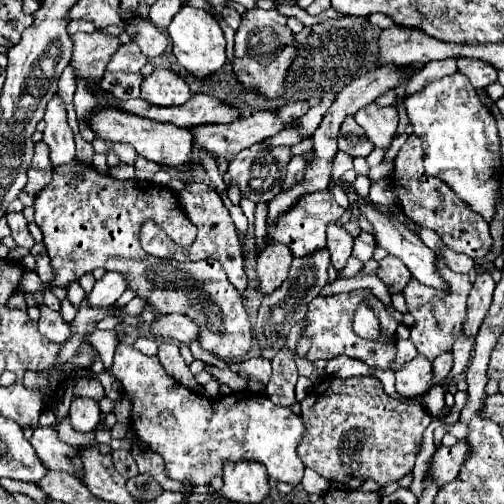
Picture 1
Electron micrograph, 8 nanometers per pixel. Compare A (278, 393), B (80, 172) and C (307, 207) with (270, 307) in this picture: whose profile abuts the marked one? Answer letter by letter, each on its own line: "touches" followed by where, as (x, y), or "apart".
A: touches (278, 353)
B: touches (252, 332)
C: touches (310, 253)

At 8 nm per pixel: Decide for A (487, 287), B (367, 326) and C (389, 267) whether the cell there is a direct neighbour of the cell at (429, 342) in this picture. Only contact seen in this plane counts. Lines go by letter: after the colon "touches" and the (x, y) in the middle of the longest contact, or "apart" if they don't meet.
A: touches (466, 309)
B: apart
C: touches (405, 284)

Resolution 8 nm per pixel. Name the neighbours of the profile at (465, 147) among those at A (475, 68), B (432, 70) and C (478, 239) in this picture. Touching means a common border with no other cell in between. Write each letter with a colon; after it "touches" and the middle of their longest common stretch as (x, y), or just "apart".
A: touches (468, 79)
B: touches (430, 81)
C: touches (447, 184)

